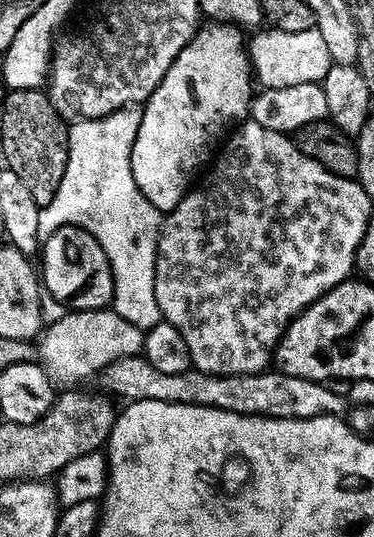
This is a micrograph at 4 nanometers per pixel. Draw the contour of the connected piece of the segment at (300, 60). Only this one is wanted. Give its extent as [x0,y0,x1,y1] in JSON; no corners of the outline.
[247,28,335,88]

